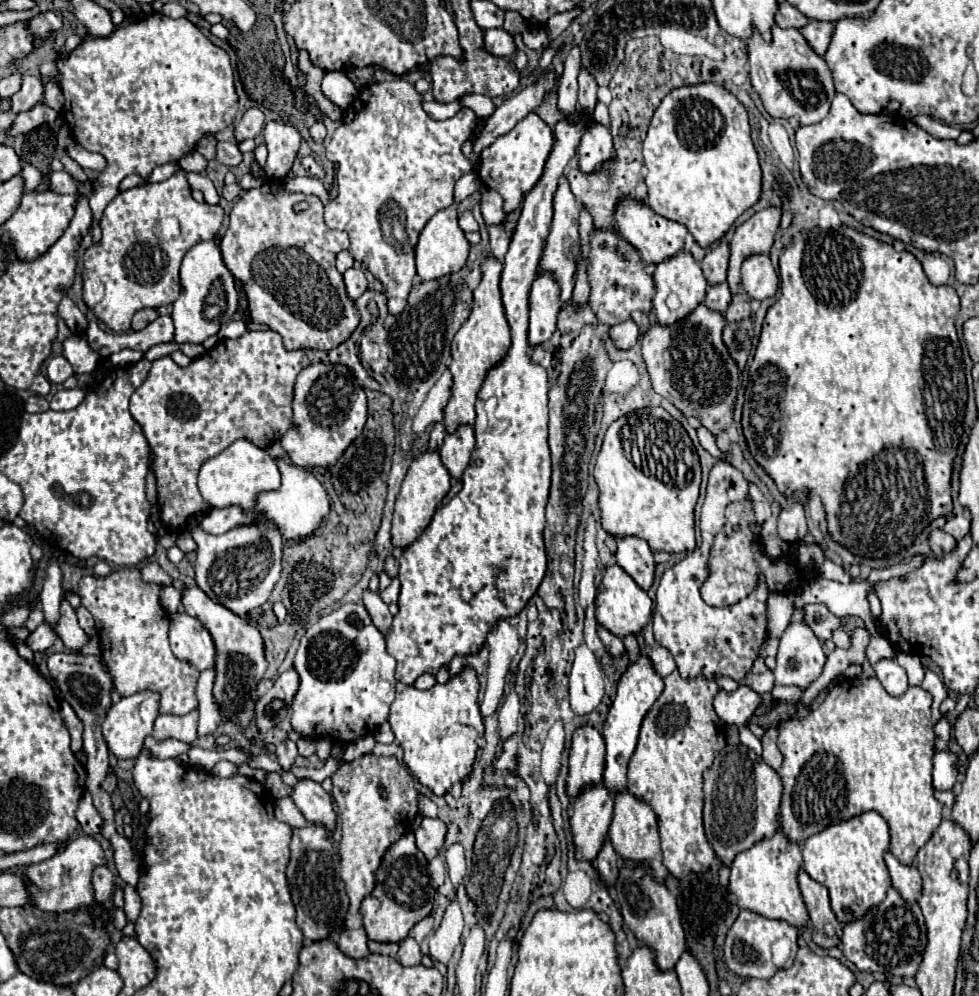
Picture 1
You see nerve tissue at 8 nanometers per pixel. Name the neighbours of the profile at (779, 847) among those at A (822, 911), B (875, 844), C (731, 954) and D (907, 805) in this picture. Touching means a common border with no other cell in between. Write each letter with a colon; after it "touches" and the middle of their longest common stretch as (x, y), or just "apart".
A: touches (802, 897)
B: touches (801, 855)
C: touches (769, 917)
D: touches (789, 839)

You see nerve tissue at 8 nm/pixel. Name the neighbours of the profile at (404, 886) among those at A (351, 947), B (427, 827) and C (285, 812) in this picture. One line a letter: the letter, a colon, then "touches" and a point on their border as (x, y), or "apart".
A: touches (365, 932)
B: touches (418, 847)
C: apart

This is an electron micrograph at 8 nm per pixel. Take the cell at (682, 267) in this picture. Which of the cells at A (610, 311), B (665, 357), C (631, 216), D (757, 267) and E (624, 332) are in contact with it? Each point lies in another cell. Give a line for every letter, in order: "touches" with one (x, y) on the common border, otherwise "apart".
A: touches (654, 291)
B: touches (680, 319)
C: touches (669, 258)
D: apart
E: apart

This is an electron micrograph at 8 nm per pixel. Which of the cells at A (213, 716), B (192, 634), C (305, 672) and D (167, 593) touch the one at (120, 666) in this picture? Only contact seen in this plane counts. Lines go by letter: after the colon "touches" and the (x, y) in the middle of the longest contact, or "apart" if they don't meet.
A: touches (195, 690)
B: touches (173, 652)
C: apart
D: touches (161, 602)

